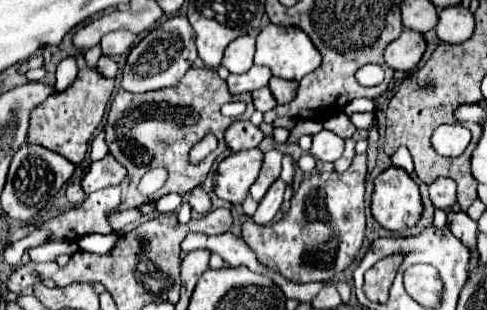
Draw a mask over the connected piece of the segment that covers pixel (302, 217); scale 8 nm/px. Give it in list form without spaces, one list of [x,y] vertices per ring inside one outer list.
[[[355,155],[345,173],[307,175],[293,193],[289,211],[275,225],[259,226],[251,219],[243,222],[243,241],[261,265],[293,283],[301,285],[335,277],[353,263],[365,239],[365,175],[365,155]]]

